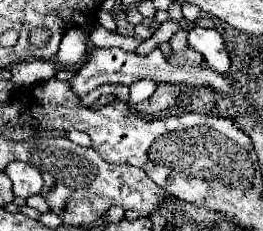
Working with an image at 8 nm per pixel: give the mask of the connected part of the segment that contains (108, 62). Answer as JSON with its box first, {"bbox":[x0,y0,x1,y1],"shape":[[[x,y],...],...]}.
{"bbox":[69,48,233,96],"shape":[[[93,48],[89,54],[89,60],[81,66],[81,70],[69,80],[69,86],[73,90],[75,96],[85,96],[91,90],[103,86],[103,84],[125,84],[131,86],[133,82],[141,80],[141,78],[149,78],[153,82],[169,82],[169,84],[181,84],[181,86],[191,86],[191,88],[211,88],[213,92],[227,96],[233,92],[231,80],[201,66],[173,66],[167,62],[167,58],[163,56],[163,52],[159,48],[155,48],[149,56],[137,56],[135,52],[127,52],[121,48]]]}

